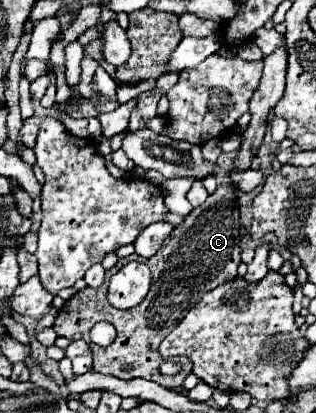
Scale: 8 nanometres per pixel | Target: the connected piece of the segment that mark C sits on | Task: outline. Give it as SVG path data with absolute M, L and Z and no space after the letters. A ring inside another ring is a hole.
M230 181L220 183L218 189L200 207L192 209L192 213L174 227L168 241L164 241L164 245L160 247L160 253L146 259L146 265L152 271L152 287L148 297L144 297L144 303L132 309L116 309L108 305L108 285L104 281L104 285L100 285L98 289L88 287L88 297L92 297L92 301L88 301L88 305L80 305L80 309L72 309L72 313L68 313L72 299L68 299L54 321L54 329L58 335L70 341L88 341L90 327L98 321L108 321L118 331L114 343L108 347L98 347L88 341L94 353L94 371L116 375L120 379L142 377L156 381L166 389L178 389L190 369L180 369L178 375L162 375L158 369L162 363L162 359L158 357L158 345L164 335L170 333L172 327L202 299L204 293L236 277L236 269L240 265L240 211L236 187L232 187Z

